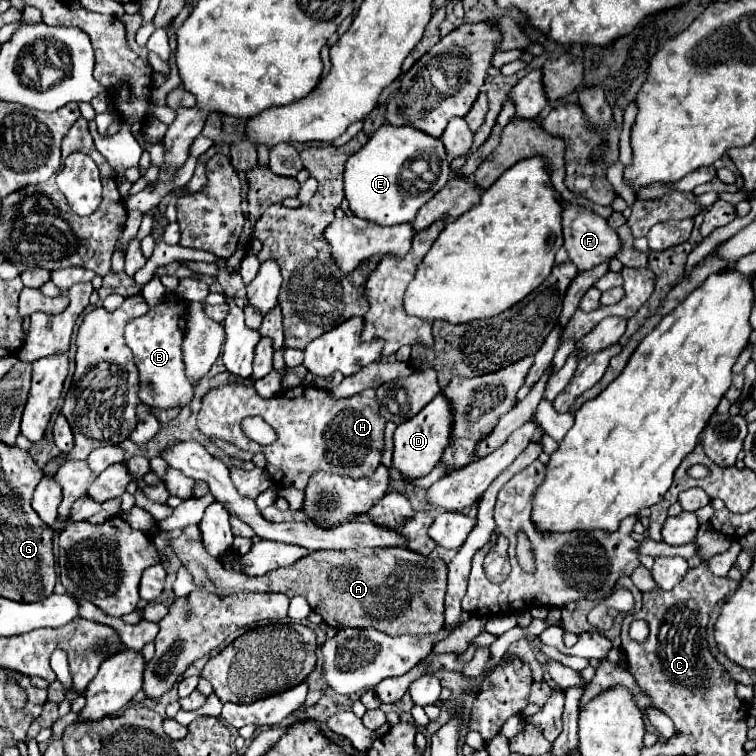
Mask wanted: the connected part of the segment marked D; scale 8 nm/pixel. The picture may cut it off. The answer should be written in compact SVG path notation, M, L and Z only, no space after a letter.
M443 394L435 396L435 402L427 406L427 410L421 410L415 418L403 422L395 430L395 450L393 450L393 468L401 472L403 480L415 480L421 476L427 476L435 464L439 462L439 456L443 454L447 442L451 436L451 408L447 398Z

